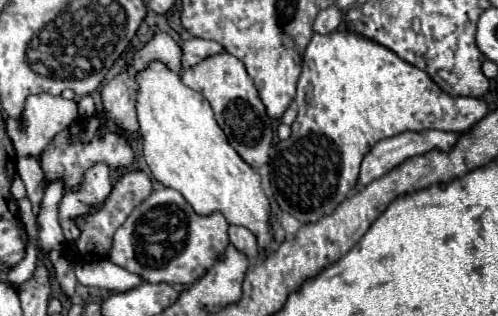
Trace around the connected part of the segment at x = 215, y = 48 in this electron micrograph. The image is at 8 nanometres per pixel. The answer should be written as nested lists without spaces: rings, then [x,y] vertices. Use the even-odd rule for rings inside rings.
[[[192,38],[192,40],[182,42],[182,50],[184,50],[184,56],[182,56],[182,66],[184,68],[196,66],[200,60],[224,52],[224,48],[218,42],[202,40],[202,38]]]

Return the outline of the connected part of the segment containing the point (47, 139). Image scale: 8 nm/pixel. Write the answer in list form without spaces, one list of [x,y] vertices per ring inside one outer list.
[[[36,94],[36,96],[28,96],[26,110],[24,110],[22,118],[26,122],[24,130],[20,130],[20,126],[14,118],[6,120],[6,130],[8,130],[8,136],[14,144],[16,156],[18,158],[22,158],[22,156],[40,156],[48,148],[48,144],[52,142],[52,138],[56,134],[60,134],[62,130],[66,130],[68,126],[78,122],[78,108],[76,108],[74,100],[64,100],[62,96],[52,96],[52,94]]]

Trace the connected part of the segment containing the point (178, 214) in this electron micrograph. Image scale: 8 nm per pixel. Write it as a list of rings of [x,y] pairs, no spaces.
[[[172,188],[154,190],[128,220],[116,230],[108,260],[116,266],[138,274],[144,282],[166,284],[194,284],[228,246],[228,222],[220,212],[212,216],[198,216],[192,206]]]

